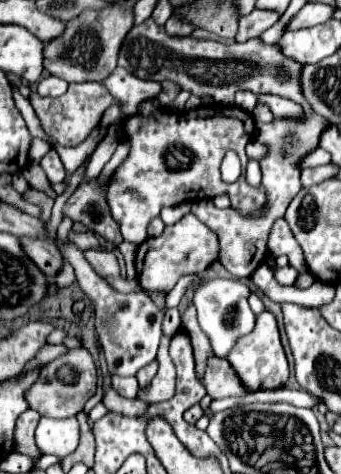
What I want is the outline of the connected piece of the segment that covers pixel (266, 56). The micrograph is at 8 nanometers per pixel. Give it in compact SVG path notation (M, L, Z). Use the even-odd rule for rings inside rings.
M153 19L135 25L127 33L127 41L119 53L119 67L127 69L131 75L149 81L173 81L181 89L197 97L213 97L221 105L235 105L237 91L273 93L297 101L305 111L313 111L309 101L303 97L301 71L303 63L285 57L277 43L265 43L261 39L249 39L247 43L219 43L203 41L191 37L169 37L163 27Z

